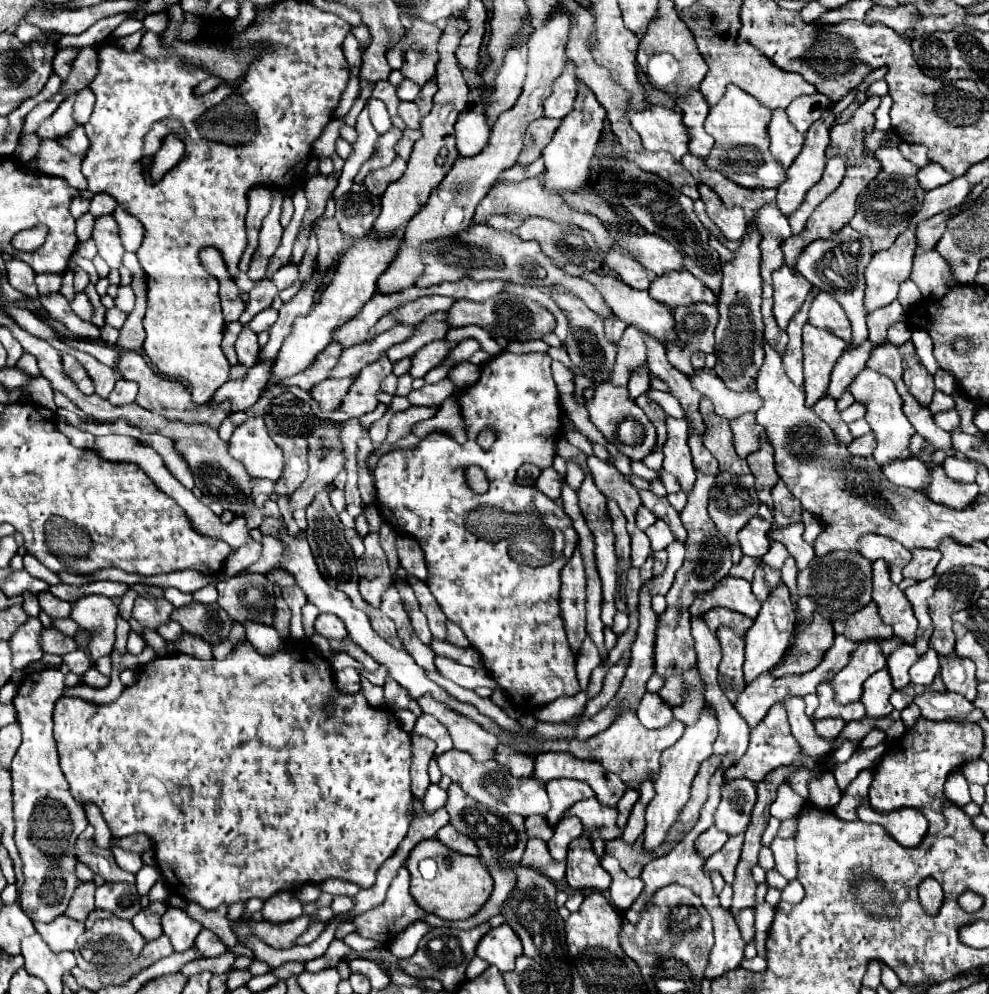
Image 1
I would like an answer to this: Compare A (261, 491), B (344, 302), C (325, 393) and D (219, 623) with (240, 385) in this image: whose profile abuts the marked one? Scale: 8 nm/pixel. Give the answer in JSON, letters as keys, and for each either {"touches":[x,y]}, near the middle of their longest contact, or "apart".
{"A":"apart","B":{"touches":[269,370]},"C":"apart","D":"apart"}

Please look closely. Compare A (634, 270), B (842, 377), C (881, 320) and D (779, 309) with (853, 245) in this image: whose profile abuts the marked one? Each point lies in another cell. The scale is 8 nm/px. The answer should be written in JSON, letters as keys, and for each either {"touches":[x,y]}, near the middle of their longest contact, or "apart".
{"A":"apart","B":{"touches":[858,345]},"C":{"touches":[867,327]},"D":{"touches":[806,279]}}

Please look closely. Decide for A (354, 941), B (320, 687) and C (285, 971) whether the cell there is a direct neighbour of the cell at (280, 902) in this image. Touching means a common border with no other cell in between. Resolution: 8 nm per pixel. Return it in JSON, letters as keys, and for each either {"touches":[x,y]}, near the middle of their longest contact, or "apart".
{"A":"apart","B":{"touches":[279,892]},"C":"apart"}

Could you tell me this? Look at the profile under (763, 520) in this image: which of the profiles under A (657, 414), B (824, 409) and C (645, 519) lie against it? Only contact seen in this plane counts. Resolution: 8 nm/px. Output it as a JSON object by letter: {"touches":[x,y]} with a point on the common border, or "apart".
{"A":"apart","B":"apart","C":"apart"}

